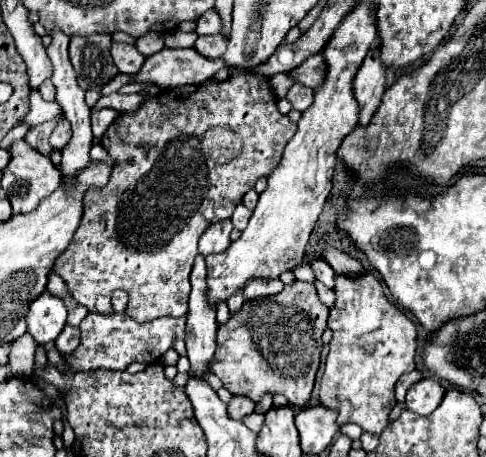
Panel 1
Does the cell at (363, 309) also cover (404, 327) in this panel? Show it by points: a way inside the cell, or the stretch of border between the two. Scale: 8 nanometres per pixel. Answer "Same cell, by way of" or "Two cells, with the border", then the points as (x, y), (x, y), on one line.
Same cell, by way of (391, 309)

